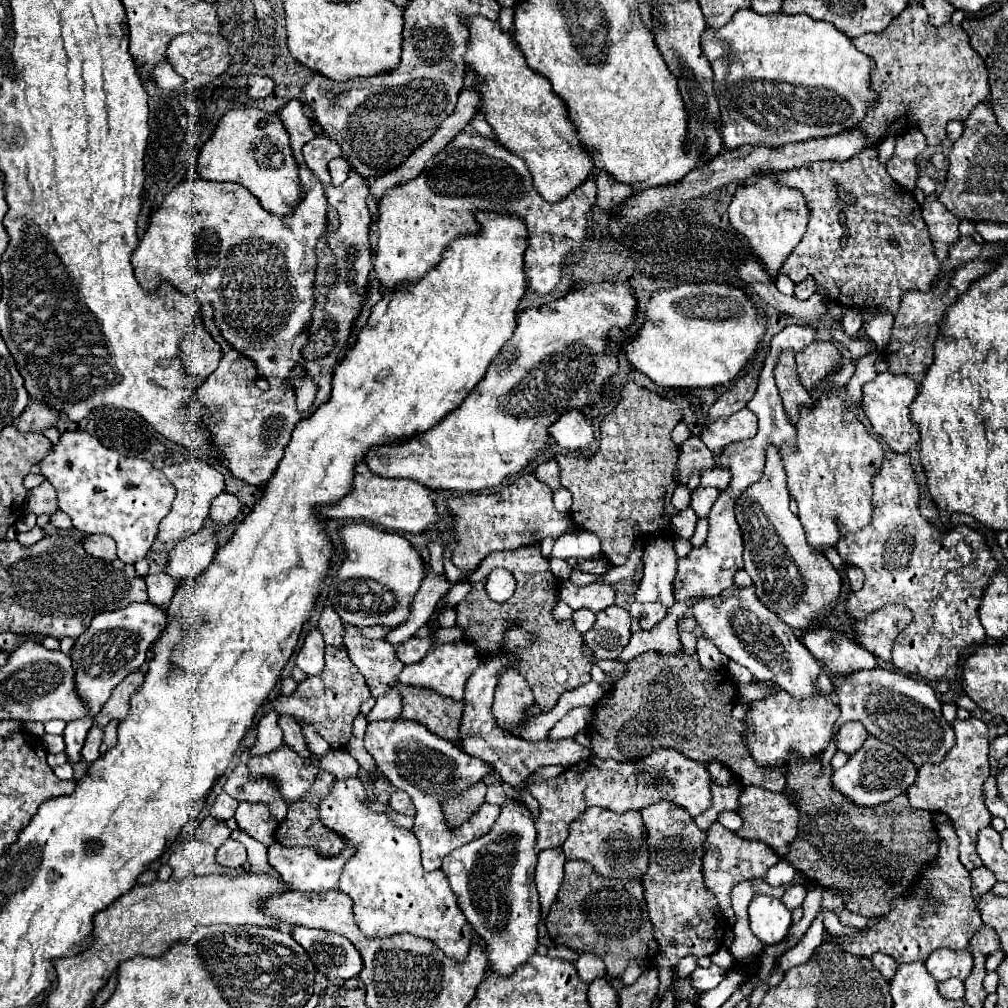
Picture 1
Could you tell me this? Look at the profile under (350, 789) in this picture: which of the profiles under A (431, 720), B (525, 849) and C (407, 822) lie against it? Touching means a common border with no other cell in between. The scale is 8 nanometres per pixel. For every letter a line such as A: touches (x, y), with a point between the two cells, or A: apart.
A: apart
B: touches (460, 907)
C: touches (395, 823)

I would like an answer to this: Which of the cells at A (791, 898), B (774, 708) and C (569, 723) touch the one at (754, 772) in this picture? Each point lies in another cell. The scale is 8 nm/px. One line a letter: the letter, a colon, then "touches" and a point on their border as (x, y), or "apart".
A: apart
B: touches (751, 754)
C: touches (590, 719)

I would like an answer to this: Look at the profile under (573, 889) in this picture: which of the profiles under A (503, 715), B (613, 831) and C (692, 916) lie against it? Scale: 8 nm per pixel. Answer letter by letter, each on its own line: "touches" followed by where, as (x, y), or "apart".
A: apart
B: touches (601, 874)
C: touches (649, 920)

